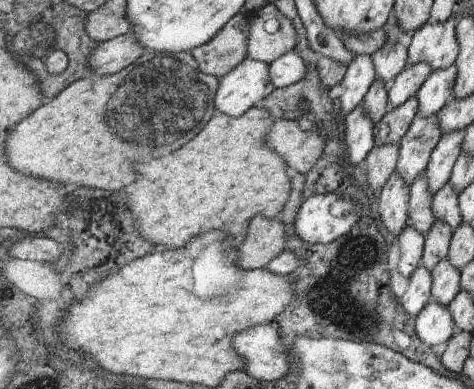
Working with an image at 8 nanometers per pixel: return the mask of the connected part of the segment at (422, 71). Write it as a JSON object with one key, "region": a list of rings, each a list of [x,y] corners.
{"region":[[[425,61],[415,63],[398,73],[388,88],[389,109],[403,105],[409,97],[416,97],[417,91],[432,71],[431,65]]]}

